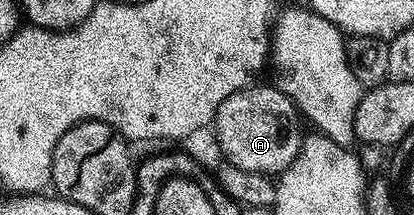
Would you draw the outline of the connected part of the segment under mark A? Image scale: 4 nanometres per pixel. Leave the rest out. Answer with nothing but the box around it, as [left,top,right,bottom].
[212,85,304,177]

